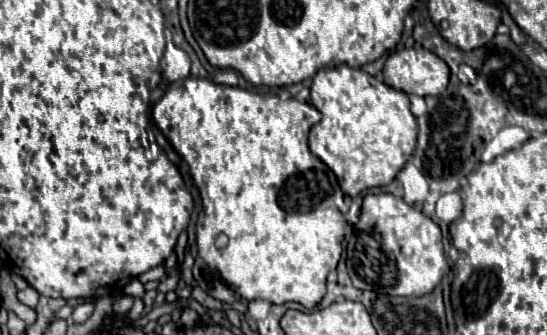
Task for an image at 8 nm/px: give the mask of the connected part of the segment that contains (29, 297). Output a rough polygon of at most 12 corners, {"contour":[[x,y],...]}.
{"contour":[[33,287],[18,291],[23,304],[35,308],[39,293]]}

